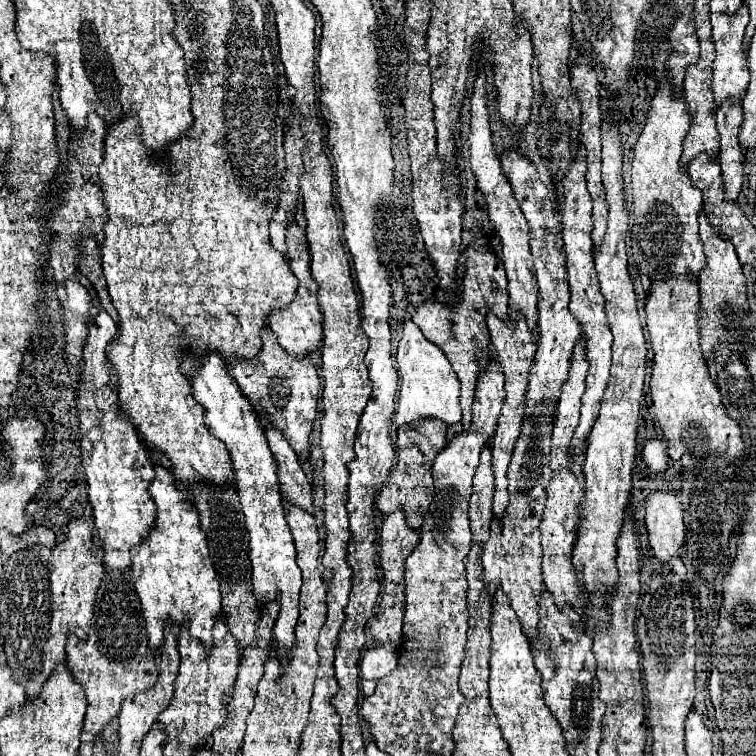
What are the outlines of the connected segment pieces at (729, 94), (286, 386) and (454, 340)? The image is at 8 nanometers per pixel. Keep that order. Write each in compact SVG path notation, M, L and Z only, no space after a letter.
M746 6L738 10L738 16L722 16L722 14L712 14L712 44L716 48L716 60L714 60L714 80L712 80L712 92L714 92L714 104L716 108L724 106L726 102L736 102L742 100L750 72L746 68L746 54L742 52L742 40L744 40L744 28L748 24L746 16Z
M264 328L262 332L262 352L256 360L236 360L230 366L230 372L234 376L234 380L238 382L242 394L248 398L250 404L254 404L254 412L258 414L260 422L262 418L268 420L274 428L278 428L286 442L292 446L292 450L302 456L304 460L310 456L310 434L312 434L312 426L314 426L314 418L318 414L318 394L320 394L320 380L318 380L318 372L314 368L314 364L310 362L310 358L306 360L294 360L294 356L286 354L284 348L280 348L280 344L274 340L274 332L270 332L270 328Z
M476 238L466 250L466 276L464 276L464 290L460 304L454 308L446 308L438 302L426 302L416 310L412 316L414 324L422 330L422 334L436 344L452 362L452 368L462 384L460 406L462 406L462 426L464 430L470 428L472 422L472 402L478 384L480 372L490 364L490 338L486 328L488 312L494 312L500 318L508 316L508 290L506 290L506 274L502 264L496 260L492 252L484 246L484 240Z

